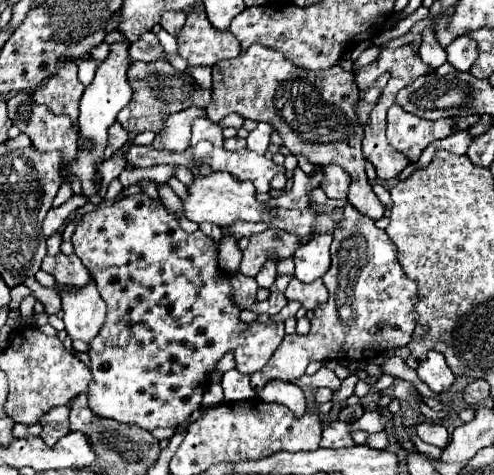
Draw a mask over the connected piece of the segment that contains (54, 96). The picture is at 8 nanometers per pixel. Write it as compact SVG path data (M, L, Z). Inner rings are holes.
M66 63L66 67L60 67L54 77L46 79L46 83L34 91L36 103L48 105L50 111L54 111L56 115L70 115L74 123L78 119L78 103L84 93L76 71L76 63Z

